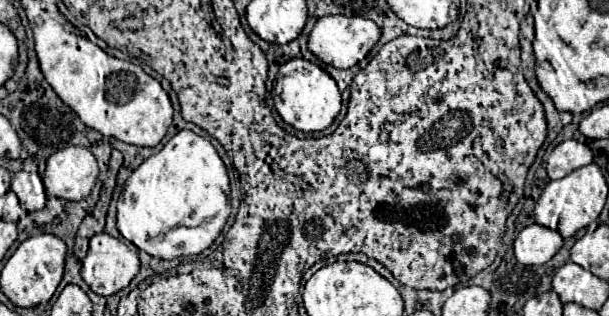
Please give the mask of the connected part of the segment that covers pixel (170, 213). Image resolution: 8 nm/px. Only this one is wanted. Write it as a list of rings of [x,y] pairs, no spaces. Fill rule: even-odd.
[[[183,129],[171,137],[159,153],[145,159],[125,181],[125,189],[117,201],[117,229],[137,249],[157,259],[173,259],[205,251],[223,231],[229,213],[229,175],[225,163],[211,141],[189,129]]]

